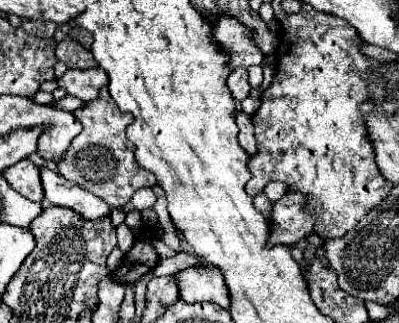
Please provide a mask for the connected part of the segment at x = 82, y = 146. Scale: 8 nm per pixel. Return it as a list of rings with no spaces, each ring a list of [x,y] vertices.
[[[103,87],[101,95],[95,101],[87,103],[87,107],[77,109],[75,117],[81,121],[83,131],[71,141],[69,149],[63,153],[63,159],[57,165],[59,167],[57,173],[61,177],[77,183],[79,187],[101,197],[113,207],[125,205],[137,189],[153,187],[157,183],[155,175],[151,175],[149,171],[137,165],[135,153],[133,153],[135,147],[125,137],[125,127],[127,123],[131,123],[133,117],[129,113],[119,111],[107,87]]]

